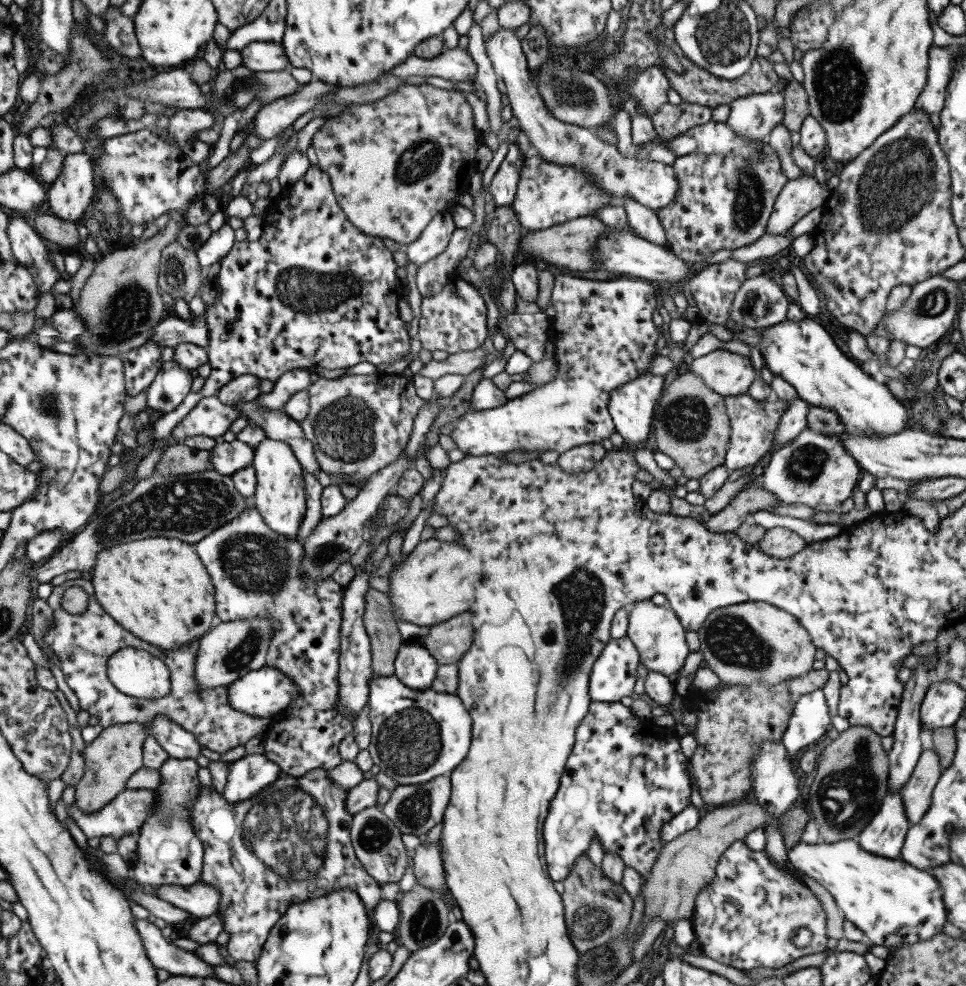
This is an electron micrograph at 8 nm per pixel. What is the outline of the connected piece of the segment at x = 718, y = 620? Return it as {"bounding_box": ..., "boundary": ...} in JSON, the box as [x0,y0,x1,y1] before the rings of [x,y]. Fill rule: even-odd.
{"bounding_box":[698,602,816,685],"boundary":[[[744,602],[738,605],[731,605],[725,608],[720,608],[712,611],[704,621],[704,624],[698,630],[700,636],[700,652],[702,652],[703,660],[706,660],[707,666],[720,678],[724,683],[728,685],[752,685],[754,681],[762,681],[762,683],[768,683],[768,685],[774,685],[774,683],[780,683],[780,681],[788,681],[788,679],[796,678],[797,676],[806,675],[811,669],[814,662],[814,654],[816,654],[816,645],[812,642],[808,630],[804,628],[798,622],[795,616],[792,616],[789,612],[776,608],[772,604],[766,602]]]}

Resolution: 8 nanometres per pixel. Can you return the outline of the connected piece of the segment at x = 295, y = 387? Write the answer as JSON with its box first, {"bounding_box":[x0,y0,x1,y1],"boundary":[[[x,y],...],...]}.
{"bounding_box":[256,369,310,410],"boundary":[[[307,369],[287,370],[276,380],[274,388],[270,392],[261,393],[256,401],[264,409],[280,410],[284,408],[286,401],[297,392],[306,390],[310,386],[310,372]]]}

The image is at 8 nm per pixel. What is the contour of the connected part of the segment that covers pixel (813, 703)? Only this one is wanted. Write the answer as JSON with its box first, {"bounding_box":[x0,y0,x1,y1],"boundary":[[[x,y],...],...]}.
{"bounding_box":[781,690,831,760],"boundary":[[[823,690],[800,695],[781,741],[788,760],[798,759],[806,745],[814,744],[822,735],[826,735],[829,727],[831,716]]]}

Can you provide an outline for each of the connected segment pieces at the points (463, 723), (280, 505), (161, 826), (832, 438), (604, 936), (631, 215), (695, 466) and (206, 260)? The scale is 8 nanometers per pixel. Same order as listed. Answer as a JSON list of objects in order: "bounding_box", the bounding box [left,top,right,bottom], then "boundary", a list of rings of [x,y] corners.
[{"bounding_box":[367,675,472,786],"boundary":[[[394,675],[372,676],[368,686],[372,740],[367,749],[373,764],[377,764],[386,776],[400,786],[430,782],[436,776],[450,777],[451,772],[466,758],[472,741],[472,718],[460,698],[431,687],[422,690],[408,688]]]},{"bounding_box":[252,438,306,539],"boundary":[[[264,438],[254,449],[253,470],[257,478],[255,494],[252,497],[253,507],[260,513],[268,529],[288,539],[298,538],[306,517],[303,468],[293,454],[288,442]]]},{"bounding_box":[131,757,204,897],"boundary":[[[168,757],[160,766],[160,785],[156,790],[156,803],[144,826],[138,833],[138,861],[133,865],[131,878],[136,880],[143,894],[156,897],[158,886],[192,886],[200,881],[204,856],[204,845],[192,827],[191,814],[194,800],[198,798],[200,779],[198,761],[192,758],[180,760]]]},{"bounding_box":[761,428,862,512],"boundary":[[[806,428],[794,440],[773,451],[770,464],[761,475],[761,482],[763,488],[783,505],[803,503],[818,512],[840,512],[843,503],[858,485],[862,473],[859,463],[842,446],[840,435],[818,433]]]},{"bounding_box":[561,854,633,954],"boundary":[[[588,854],[578,858],[570,874],[563,880],[564,893],[561,894],[565,908],[565,922],[572,945],[579,954],[607,941],[622,936],[630,924],[633,899],[621,883],[616,884],[606,878],[602,868],[593,864]]]},{"bounding_box":[620,198,667,246],"boundary":[[[624,198],[620,204],[625,208],[628,224],[637,235],[650,242],[667,246],[666,232],[657,211],[630,198]]]},{"bounding_box":[652,370,731,480],"boundary":[[[683,370],[670,376],[661,397],[656,401],[655,413],[652,415],[652,429],[652,447],[672,458],[675,467],[681,469],[686,478],[700,480],[714,468],[724,465],[731,437],[730,418],[724,397],[708,388],[700,376]]]},{"bounding_box":[196,222,236,270],"boundary":[[[228,222],[216,230],[211,232],[208,240],[196,252],[196,259],[203,270],[207,270],[214,263],[221,261],[221,259],[230,252],[236,241],[235,230],[230,227]]]}]

